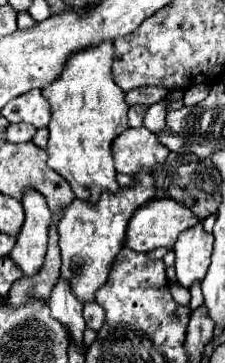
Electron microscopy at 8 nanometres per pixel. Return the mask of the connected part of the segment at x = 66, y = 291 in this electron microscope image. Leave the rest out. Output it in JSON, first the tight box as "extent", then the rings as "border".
{"extent":[49,276,85,346],"border":[[[61,276],[51,292],[49,306],[51,306],[53,318],[57,318],[61,324],[69,328],[71,342],[77,342],[77,346],[83,346],[83,330],[85,330],[85,320],[81,314],[83,304],[77,302],[69,282],[65,282]]]}

